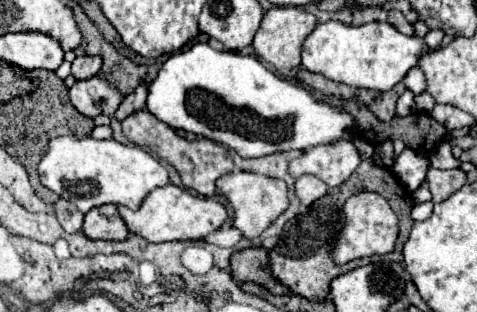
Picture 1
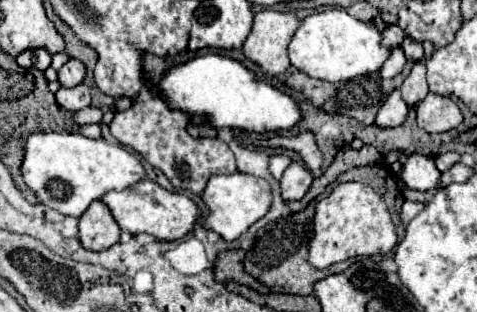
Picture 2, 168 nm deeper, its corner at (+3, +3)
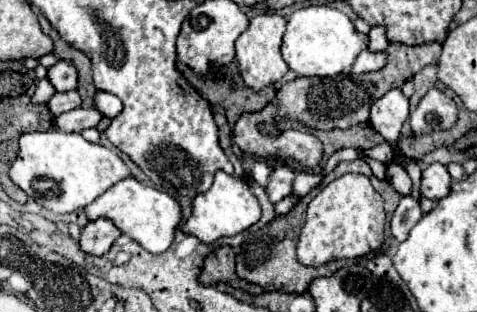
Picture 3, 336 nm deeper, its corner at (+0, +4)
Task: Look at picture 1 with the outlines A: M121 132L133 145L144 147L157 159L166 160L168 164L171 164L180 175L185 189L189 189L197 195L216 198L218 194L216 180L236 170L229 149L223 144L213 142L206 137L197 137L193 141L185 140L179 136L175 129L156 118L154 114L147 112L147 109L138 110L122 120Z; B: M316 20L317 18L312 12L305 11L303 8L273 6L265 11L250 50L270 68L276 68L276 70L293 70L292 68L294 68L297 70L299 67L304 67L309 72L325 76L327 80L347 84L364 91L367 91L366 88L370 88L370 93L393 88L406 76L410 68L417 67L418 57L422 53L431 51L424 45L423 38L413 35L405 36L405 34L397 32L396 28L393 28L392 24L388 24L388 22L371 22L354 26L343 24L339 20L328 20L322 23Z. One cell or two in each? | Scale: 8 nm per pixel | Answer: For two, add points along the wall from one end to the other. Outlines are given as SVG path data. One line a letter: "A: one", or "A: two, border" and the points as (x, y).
A: one
B: two, border (318, 22), (301, 44), (301, 66)

